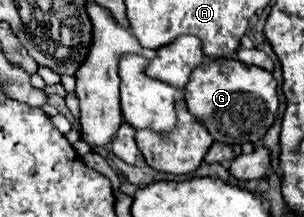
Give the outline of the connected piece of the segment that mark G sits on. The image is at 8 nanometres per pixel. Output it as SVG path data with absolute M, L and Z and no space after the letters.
M208 59L196 67L184 89L188 111L206 125L208 133L228 145L258 143L278 115L278 89L270 71L234 59Z

